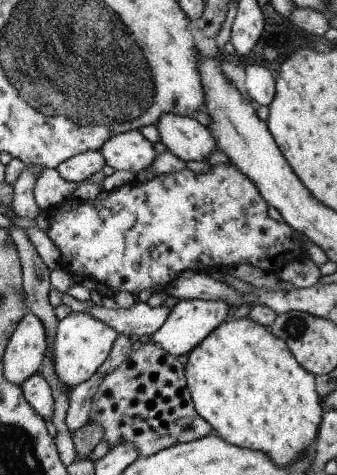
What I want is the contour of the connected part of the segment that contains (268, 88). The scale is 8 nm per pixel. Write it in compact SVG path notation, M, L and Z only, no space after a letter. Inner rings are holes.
M252 64L244 70L244 88L255 105L269 106L276 96L276 79L264 66Z

